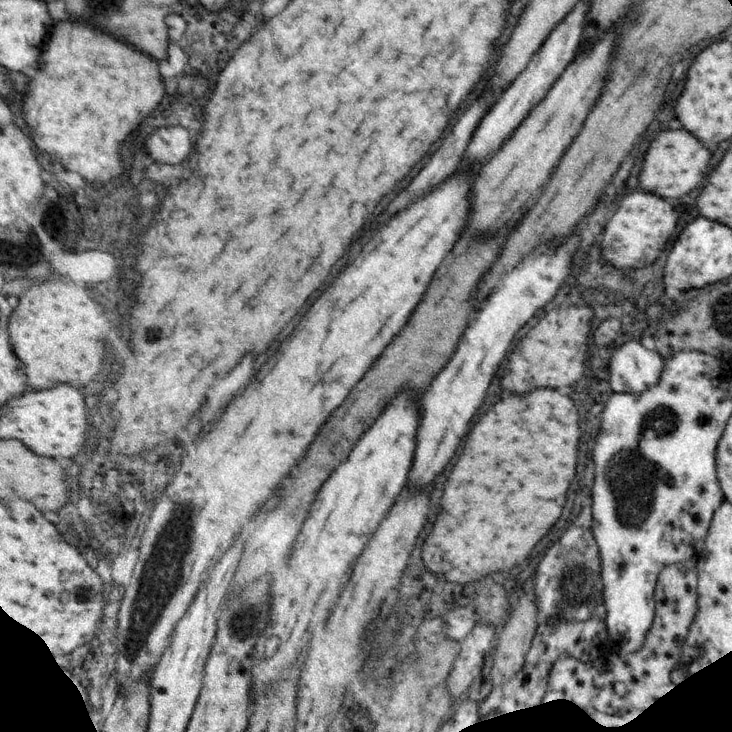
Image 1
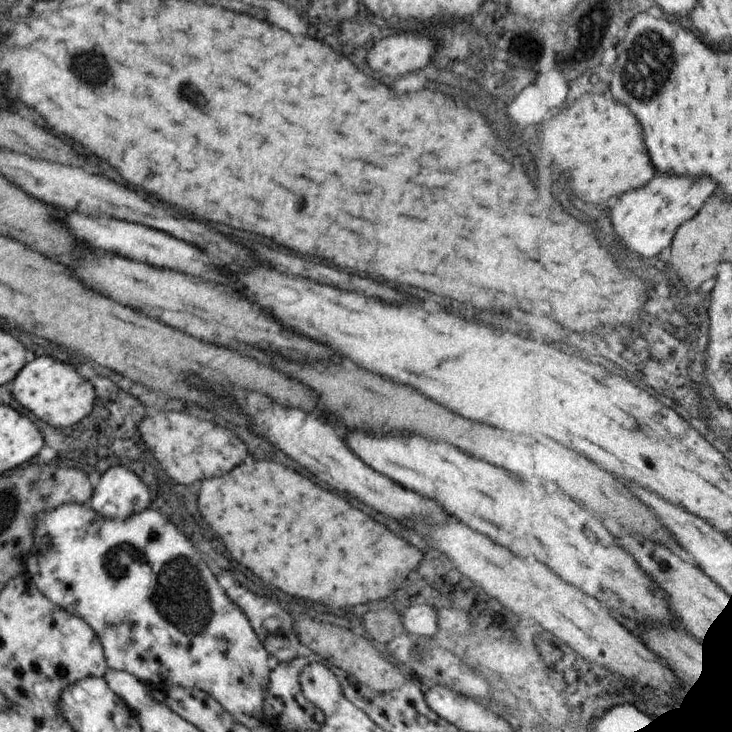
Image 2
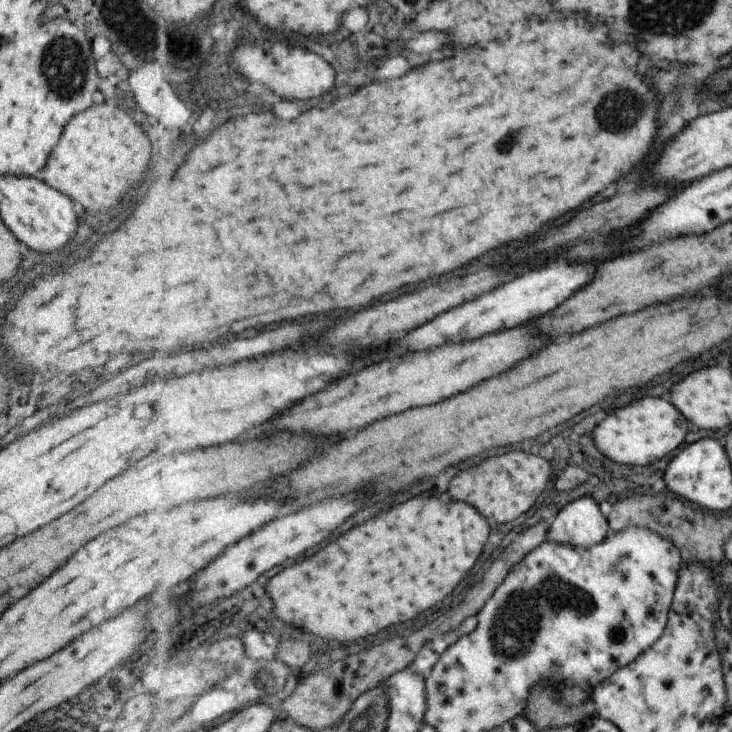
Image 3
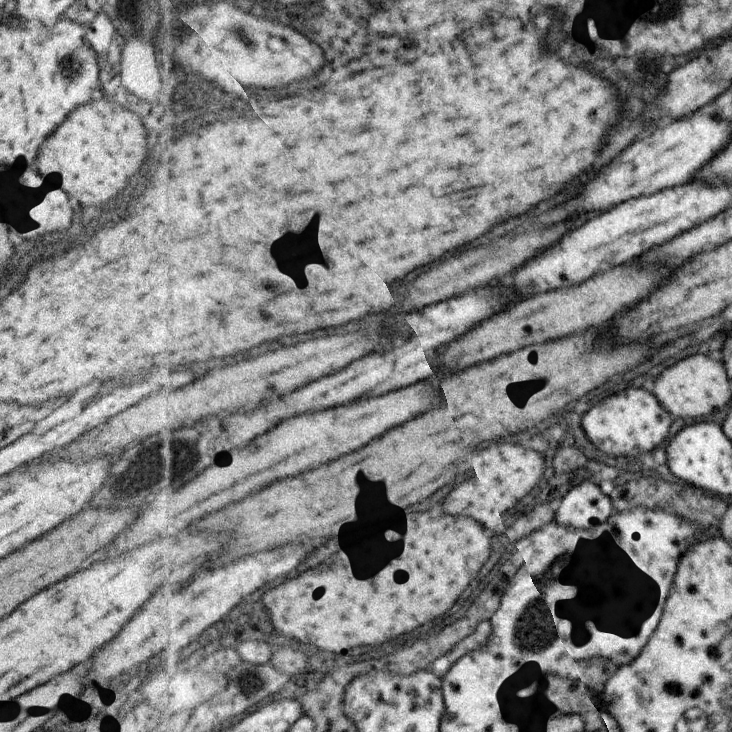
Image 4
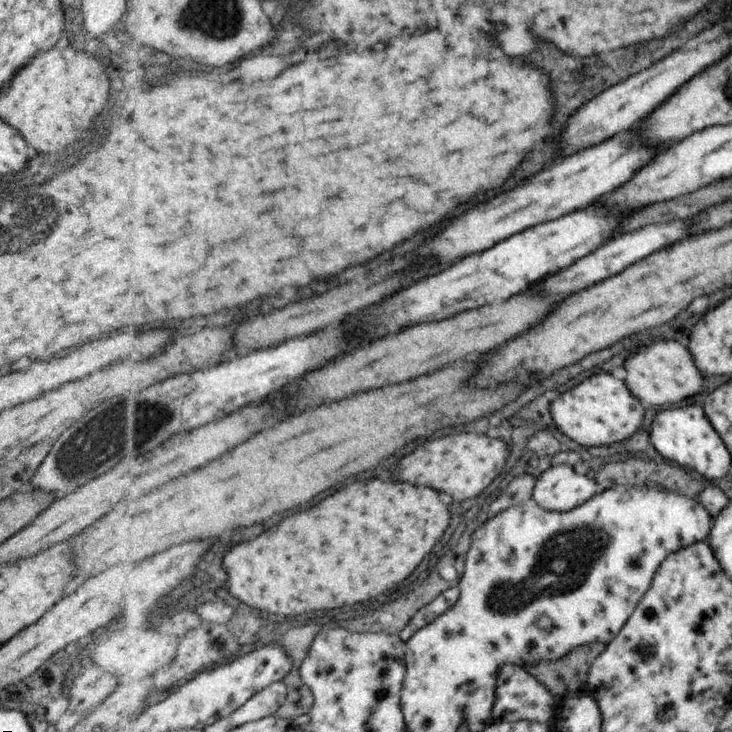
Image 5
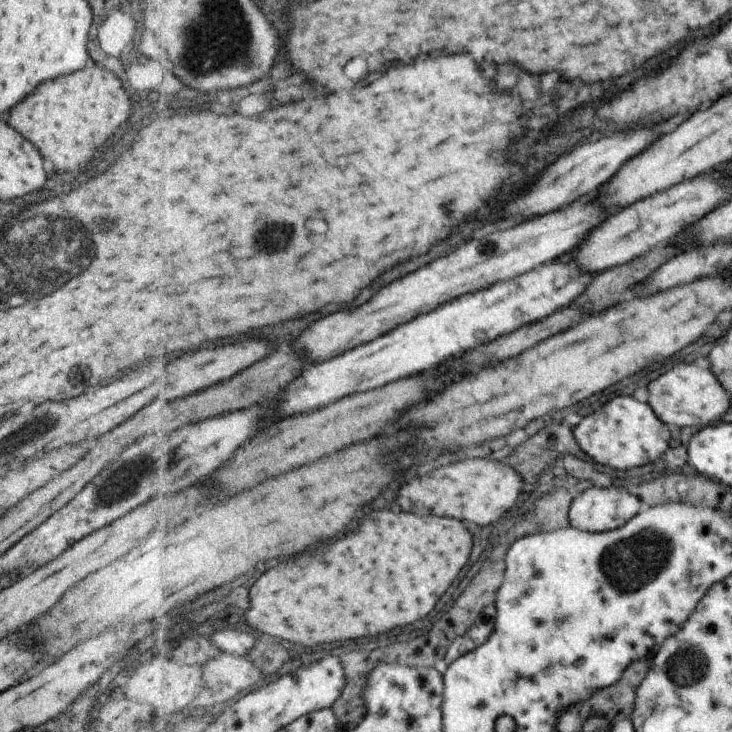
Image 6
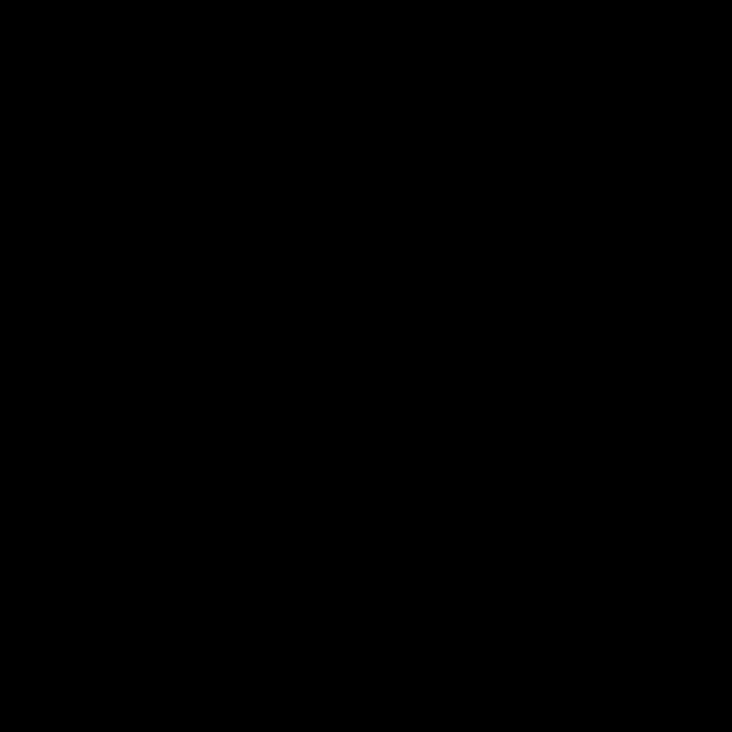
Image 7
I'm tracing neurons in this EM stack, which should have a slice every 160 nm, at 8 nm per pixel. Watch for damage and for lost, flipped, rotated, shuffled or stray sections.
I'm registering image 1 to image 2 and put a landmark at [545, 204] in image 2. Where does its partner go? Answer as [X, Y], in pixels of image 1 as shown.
[117, 345]

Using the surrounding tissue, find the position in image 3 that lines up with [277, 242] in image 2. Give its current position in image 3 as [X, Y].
[425, 274]

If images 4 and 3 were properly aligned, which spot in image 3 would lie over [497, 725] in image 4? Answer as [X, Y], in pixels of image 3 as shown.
[491, 715]

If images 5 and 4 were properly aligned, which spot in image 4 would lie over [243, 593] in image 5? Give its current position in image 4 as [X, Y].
[283, 631]

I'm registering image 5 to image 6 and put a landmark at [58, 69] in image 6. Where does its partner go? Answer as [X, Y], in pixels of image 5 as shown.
[32, 38]

